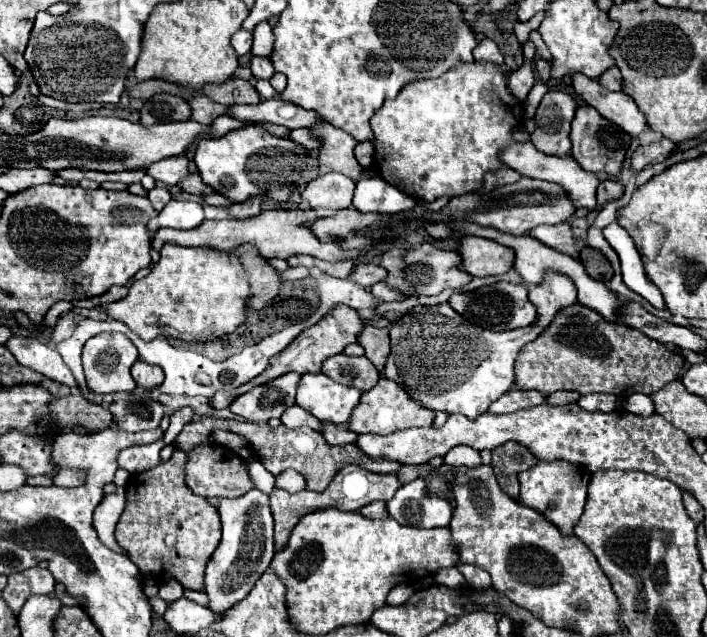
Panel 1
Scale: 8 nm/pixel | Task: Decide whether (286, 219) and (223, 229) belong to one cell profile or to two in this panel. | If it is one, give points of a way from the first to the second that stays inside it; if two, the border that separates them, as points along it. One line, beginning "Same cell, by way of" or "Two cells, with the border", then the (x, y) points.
Same cell, by way of (255, 229)

